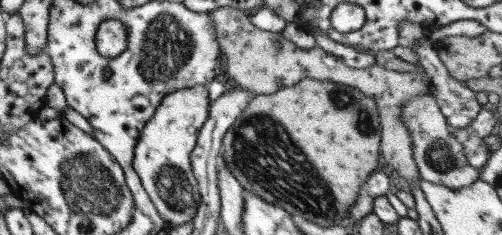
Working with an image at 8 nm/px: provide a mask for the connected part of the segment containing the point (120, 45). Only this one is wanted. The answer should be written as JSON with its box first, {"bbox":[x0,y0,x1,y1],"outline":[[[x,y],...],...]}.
{"bbox":[93,19,127,58],"outline":[[[103,19],[93,37],[97,53],[105,58],[113,58],[127,47],[127,29],[117,19]]]}

